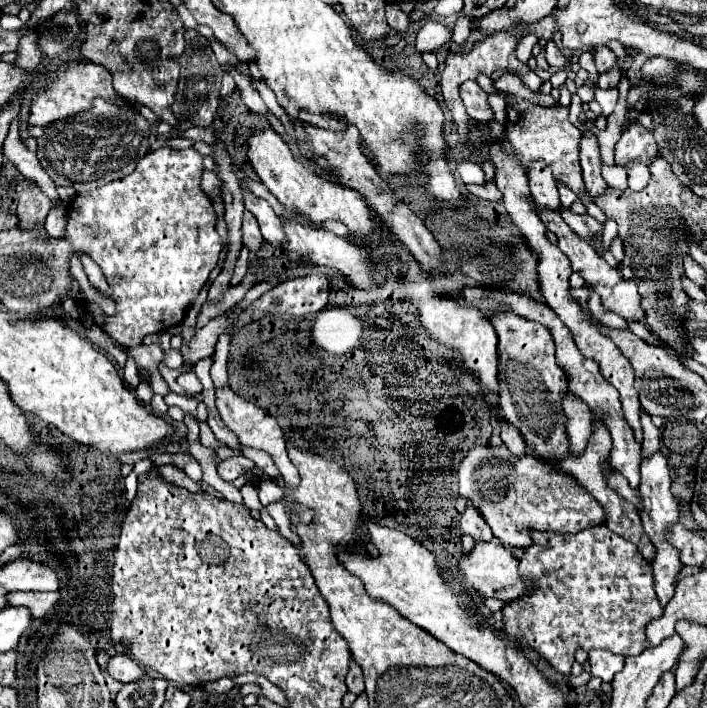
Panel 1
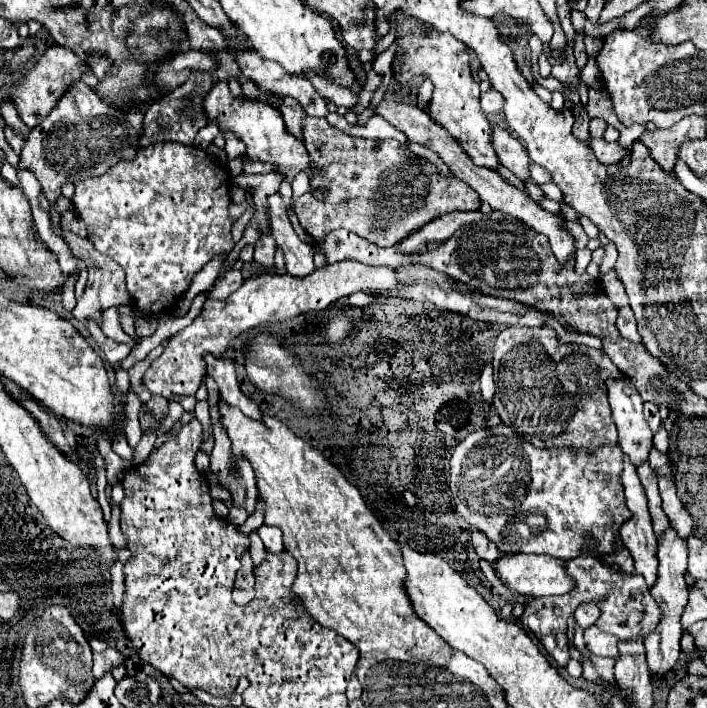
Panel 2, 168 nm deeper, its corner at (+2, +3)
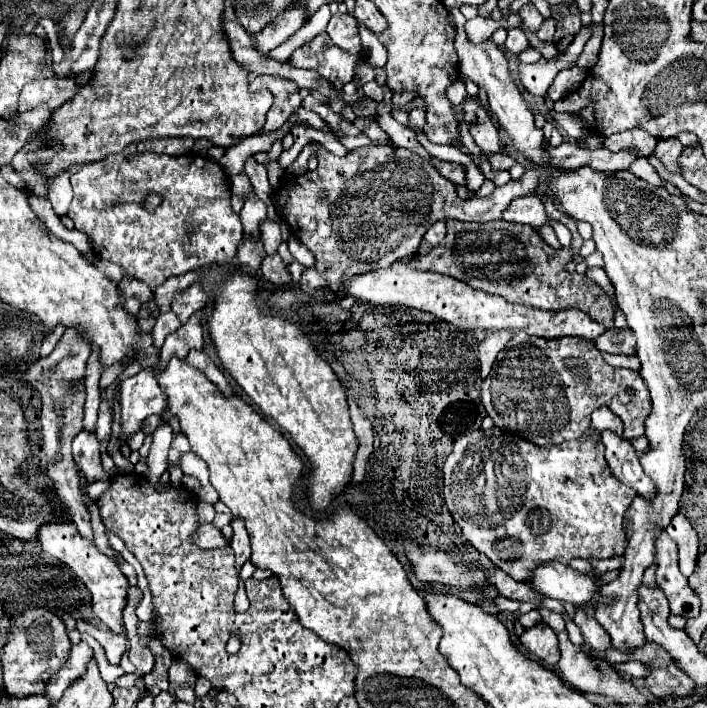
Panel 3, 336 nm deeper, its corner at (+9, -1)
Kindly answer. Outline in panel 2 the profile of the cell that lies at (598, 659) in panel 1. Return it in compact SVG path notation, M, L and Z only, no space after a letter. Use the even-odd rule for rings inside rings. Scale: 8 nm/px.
M592 625L592 627L588 627L584 631L584 641L586 641L588 649L594 655L610 657L610 659L616 661L616 655L618 655L618 639L614 635L606 635L606 633L598 631L596 625Z

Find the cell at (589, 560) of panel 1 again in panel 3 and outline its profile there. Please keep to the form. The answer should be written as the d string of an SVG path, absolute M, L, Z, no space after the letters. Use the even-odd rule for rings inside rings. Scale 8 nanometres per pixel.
M537 625L533 629L527 629L521 637L519 643L535 655L539 661L545 661L547 665L557 665L559 661L559 643L557 635L549 625Z

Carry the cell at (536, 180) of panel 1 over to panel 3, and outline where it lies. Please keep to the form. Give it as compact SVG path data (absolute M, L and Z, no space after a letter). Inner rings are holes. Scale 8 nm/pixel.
M465 99L463 119L469 125L469 133L473 135L475 143L483 153L499 153L501 149L499 133L483 105L479 105L475 99Z

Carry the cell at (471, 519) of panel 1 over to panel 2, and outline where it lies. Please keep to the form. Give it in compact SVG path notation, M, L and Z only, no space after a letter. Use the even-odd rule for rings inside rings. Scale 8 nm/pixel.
M472 529L472 533L470 533L470 543L472 543L472 549L474 549L482 559L490 561L490 565L492 565L492 563L498 559L498 555L500 555L498 547L486 537L486 533L482 533L482 531L478 531L478 529Z

